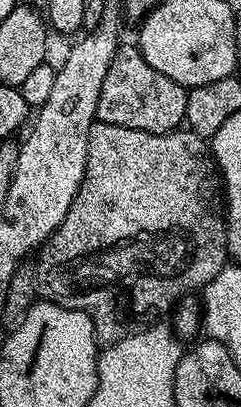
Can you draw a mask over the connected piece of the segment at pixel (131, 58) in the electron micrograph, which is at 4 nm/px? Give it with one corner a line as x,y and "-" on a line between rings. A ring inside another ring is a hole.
123,46
120,47
109,66
109,74
105,74
105,82
101,82
101,98
97,102
97,120
100,124
125,126
153,134
173,132
186,121
185,102
187,101
187,94
188,89
173,82
173,78
165,78
165,74
161,74
161,70
153,70
153,66
149,66
149,62
145,62
138,47
127,48
127,46

